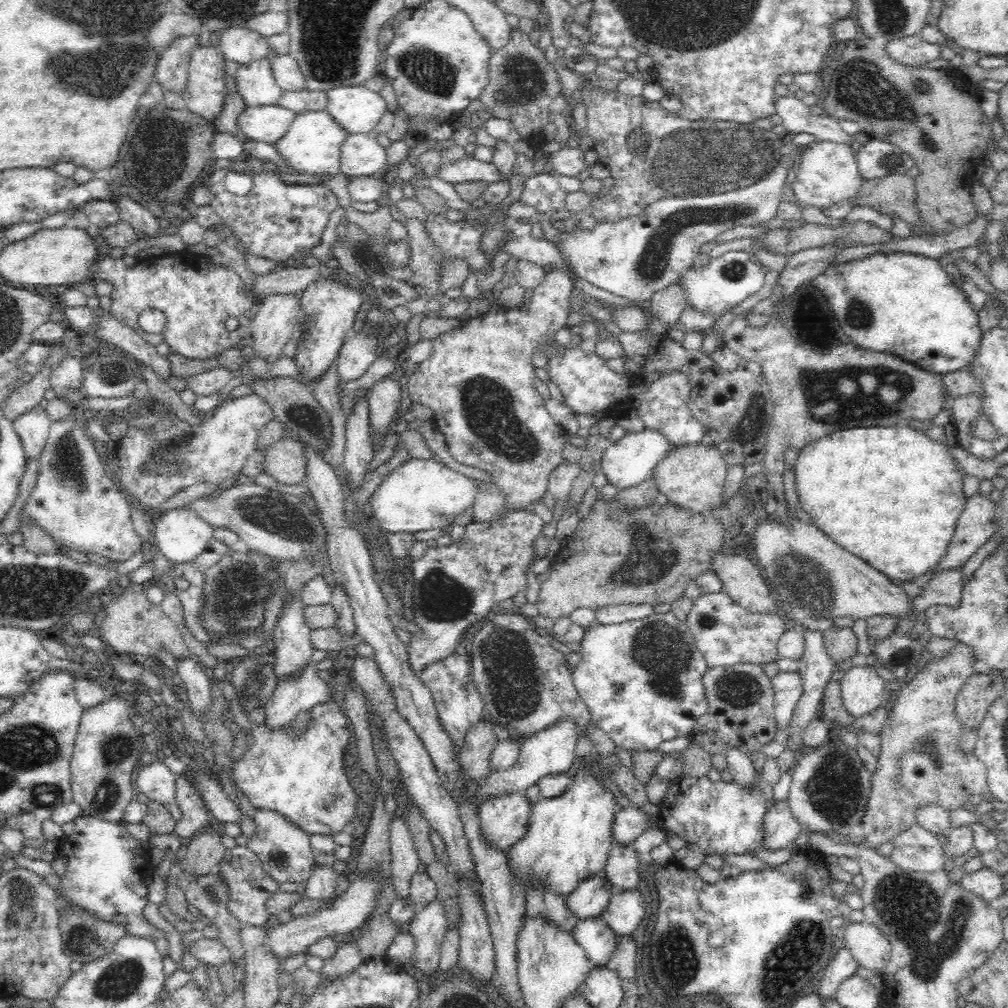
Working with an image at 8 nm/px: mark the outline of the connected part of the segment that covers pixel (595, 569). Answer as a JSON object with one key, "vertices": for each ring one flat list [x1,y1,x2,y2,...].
{"vertices":[[598,493,589,514,580,518,576,534,559,548,546,573,546,580,540,580,537,608,543,617,555,620,569,616,577,607,597,611,604,606,619,604,673,603,684,594,688,580,713,570,713,558,722,551,723,544,724,528,720,520,708,512,694,513,670,502,662,505,656,499,646,506,623,506,617,497,605,500]]}

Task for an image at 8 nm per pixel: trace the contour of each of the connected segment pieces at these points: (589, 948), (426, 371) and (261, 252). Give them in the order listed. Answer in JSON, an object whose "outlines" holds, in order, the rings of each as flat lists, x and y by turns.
{"outlines":[[[601,916,578,919,571,932,576,942,585,950,591,967,604,966,612,958,618,944,618,934]],[[553,269,547,272,542,283,534,288,534,296,527,305,521,305,519,307,504,307,497,302,495,296,490,292,484,292,481,297,492,299,490,309,486,313,482,313,482,316,478,315,474,317,474,320,464,319,464,326,457,326,444,332,433,340,433,346,431,348,430,355,417,364,415,370,410,373,408,377,407,388,409,392,410,401,413,403,420,403,424,406,429,406,434,411,433,422,436,423,438,429,445,437,445,442,449,448,450,454,460,464,466,464,466,466,475,466,480,470,486,470,486,472,492,474,495,485,502,491,502,494,506,497,505,509,499,516,502,517,508,510,529,510,532,509,532,502,540,500,544,496,545,491,548,488,548,474,554,470,554,466,558,466,560,462,564,461,562,457,562,450,568,442,568,432,559,426,554,421,554,418,550,415,546,409,544,398,538,393,536,387,534,387,534,381,538,378,536,376,536,367,534,366,533,356,535,352,543,353,548,343,553,340,554,334,558,329,563,326,567,326,568,315,570,312,570,299,572,290,575,288,574,281,570,278,569,274,562,269]],[[238,161,223,170,213,170,204,184,213,195,209,206,250,254,281,263,320,244,331,213,339,207,337,197,327,186,322,183,288,185,282,181,279,171,268,166,260,174,251,170,252,189,244,196,237,196,225,188,224,176,228,170,245,172,250,167,246,161]]]}

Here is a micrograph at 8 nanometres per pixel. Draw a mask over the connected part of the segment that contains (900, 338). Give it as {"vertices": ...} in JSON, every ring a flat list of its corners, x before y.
{"vertices":[[874,253,863,259,830,265,816,279,814,279,814,286,820,289,821,293,826,297,828,306,831,308,830,312,836,315,838,322,841,324,841,329,849,337,850,342,857,344,866,350,895,354,904,360,913,362,916,366,919,366,924,370,928,370,928,372,942,375,966,369,979,352,983,337,983,330,980,328,979,323,979,314,974,311,974,307,972,307,972,303,968,300,964,291,961,290,957,282,942,269,942,265,940,265,936,258,914,253]]}

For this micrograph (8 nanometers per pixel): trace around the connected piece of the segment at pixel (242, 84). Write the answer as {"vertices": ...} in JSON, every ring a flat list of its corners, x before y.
{"vertices":[[267,56,244,62,234,77,248,107,276,105,282,96,283,90,276,84,271,60]]}

